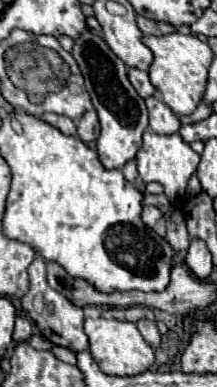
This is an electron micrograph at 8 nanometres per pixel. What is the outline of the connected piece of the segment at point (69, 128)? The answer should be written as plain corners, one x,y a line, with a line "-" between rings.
43,113
41,115
43,121
47,121
49,125
57,127
61,133
65,135
71,135
71,137
77,137
77,129
75,129
75,123
69,119
69,117
63,117
63,115
55,115
55,113

